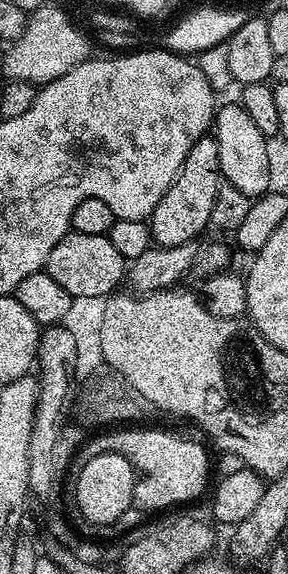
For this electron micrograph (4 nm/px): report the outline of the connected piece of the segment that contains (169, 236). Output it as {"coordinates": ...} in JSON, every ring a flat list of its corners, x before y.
{"coordinates":[[206,134,193,141,191,150,167,194,155,206,151,217,154,245,170,248,176,244,196,241,204,228,210,227,211,206,215,206,217,187,223,183,219,166,219,146,212,135]]}

